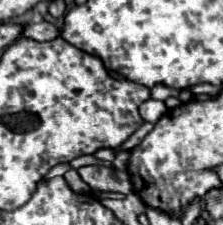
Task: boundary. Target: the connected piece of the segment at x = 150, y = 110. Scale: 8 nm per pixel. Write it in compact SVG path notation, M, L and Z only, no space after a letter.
M147 99L147 101L143 101L143 103L139 105L141 117L143 117L145 121L149 121L149 123L157 123L159 117L161 117L165 111L167 111L165 103L163 103L163 101L155 101L155 99Z

